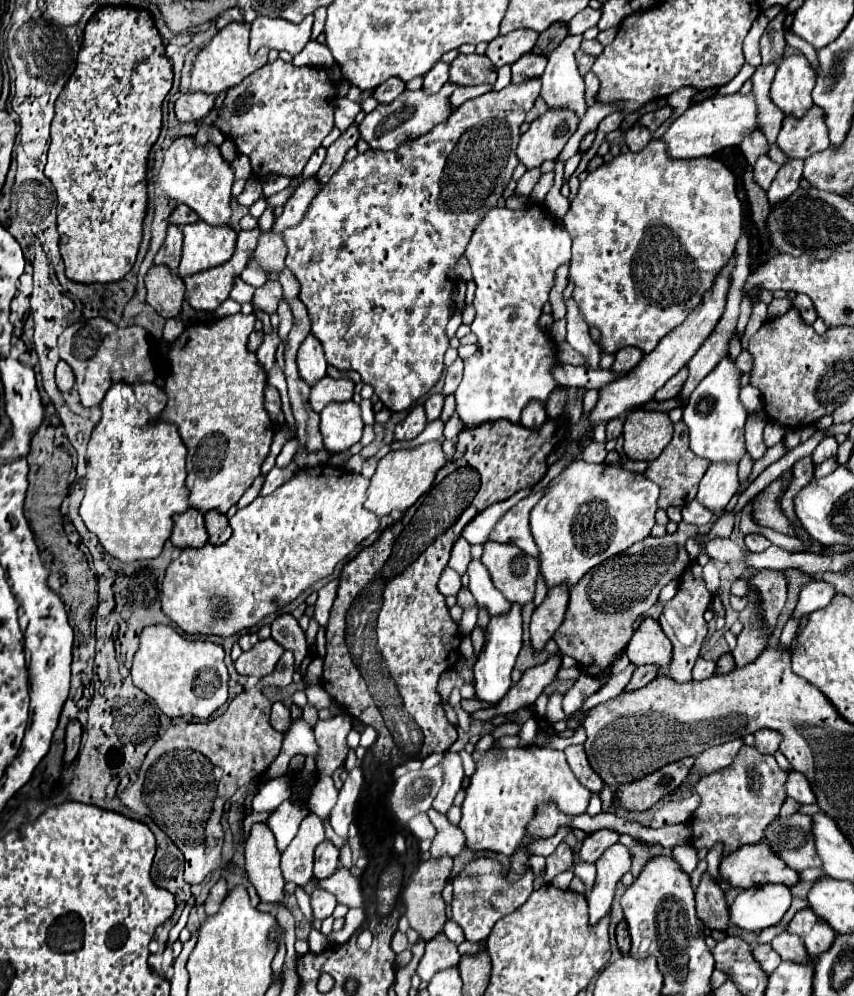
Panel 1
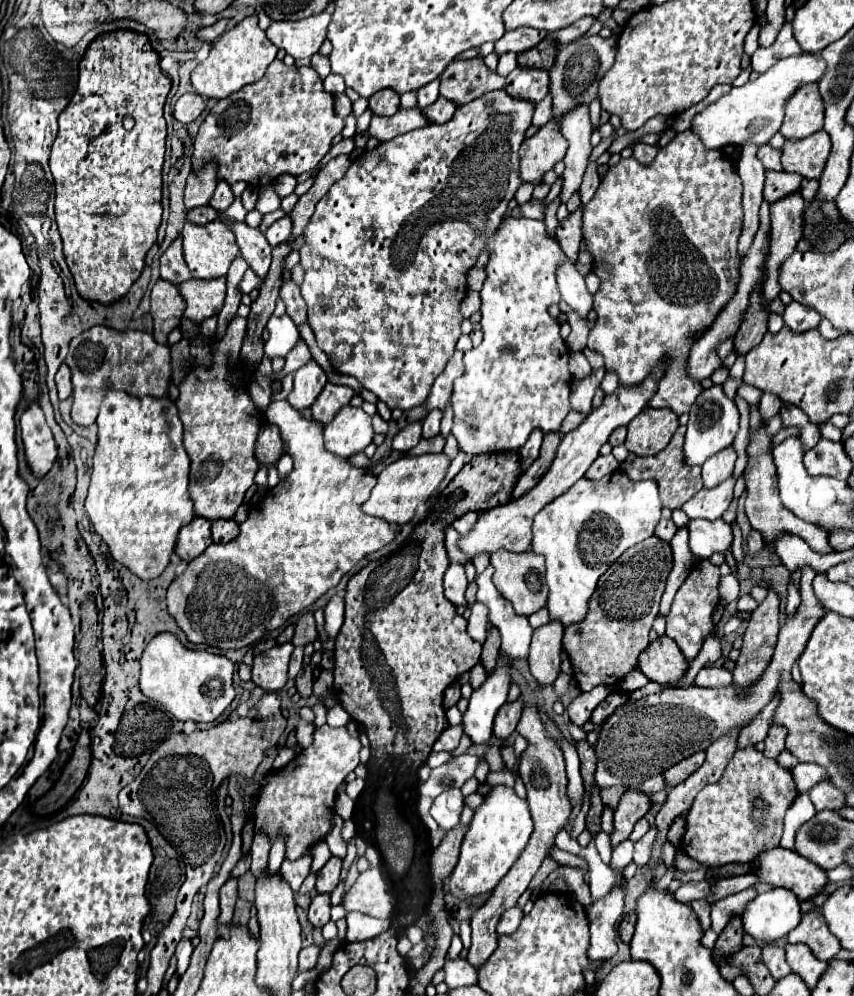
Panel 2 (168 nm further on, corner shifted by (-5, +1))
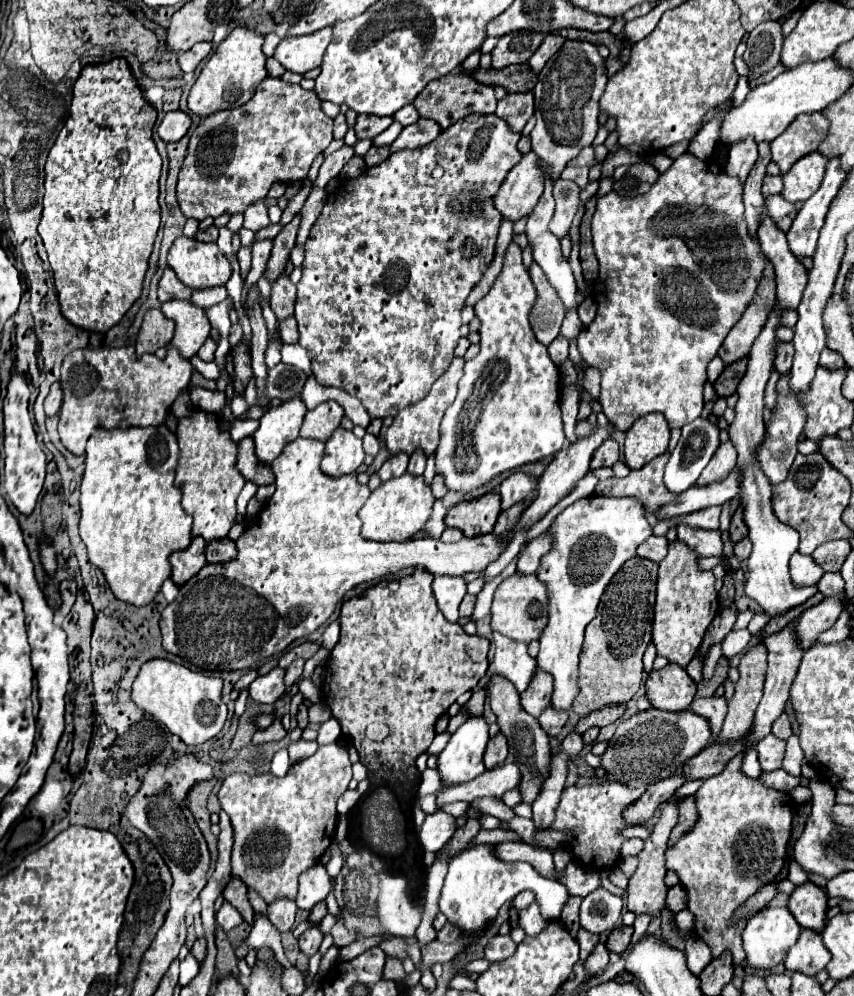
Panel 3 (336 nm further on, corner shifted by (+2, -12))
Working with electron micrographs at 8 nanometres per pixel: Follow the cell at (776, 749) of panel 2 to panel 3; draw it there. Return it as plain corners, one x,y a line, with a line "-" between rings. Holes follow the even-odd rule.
774,734
766,736
760,740
760,744
756,744
758,750
758,760
764,772
772,772
782,768
782,760
784,760
784,752
786,752
786,742
776,738

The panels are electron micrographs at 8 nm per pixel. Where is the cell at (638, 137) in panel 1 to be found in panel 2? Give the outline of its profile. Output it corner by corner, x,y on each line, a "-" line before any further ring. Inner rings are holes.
641,141
633,145
633,157
641,163
651,163
651,159
655,157
655,151
657,151
655,145
647,145
647,143
641,143

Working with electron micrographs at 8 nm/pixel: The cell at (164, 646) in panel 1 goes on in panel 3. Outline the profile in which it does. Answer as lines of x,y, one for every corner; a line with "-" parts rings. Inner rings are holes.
148,660
132,684
132,700
152,714
158,722
178,736
186,746
198,746
214,738
226,722
226,704
222,702
222,678
192,672
170,660

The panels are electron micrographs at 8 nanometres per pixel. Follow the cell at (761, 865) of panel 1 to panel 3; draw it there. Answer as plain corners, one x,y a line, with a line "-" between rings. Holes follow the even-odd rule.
806,882
798,886
790,900
788,900
788,910
794,914
800,926
810,928
814,932
822,932
826,926
826,910
828,910
828,896
824,888

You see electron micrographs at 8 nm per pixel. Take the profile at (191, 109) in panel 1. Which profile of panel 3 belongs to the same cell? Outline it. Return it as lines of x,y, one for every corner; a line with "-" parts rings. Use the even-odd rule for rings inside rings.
182,110
176,112
166,112
160,126
158,126
158,136
164,142
178,142
190,128
190,116
184,114

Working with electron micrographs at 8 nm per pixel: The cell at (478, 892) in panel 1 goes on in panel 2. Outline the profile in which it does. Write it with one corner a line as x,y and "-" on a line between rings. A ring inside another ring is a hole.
519,907
507,909
507,911
503,913
503,917
499,919
499,923
497,923
497,933
499,933
499,935
509,935
509,933
513,933
513,931
519,927
521,917
523,917
523,909
519,909

